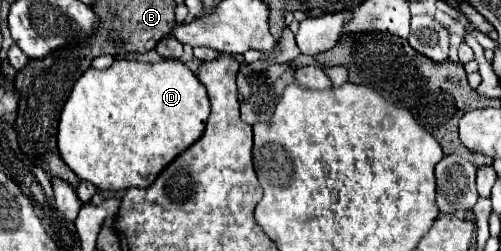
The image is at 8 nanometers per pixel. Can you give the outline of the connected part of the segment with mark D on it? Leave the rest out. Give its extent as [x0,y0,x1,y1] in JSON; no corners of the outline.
[58,59,210,191]

